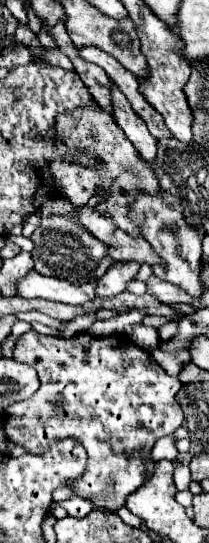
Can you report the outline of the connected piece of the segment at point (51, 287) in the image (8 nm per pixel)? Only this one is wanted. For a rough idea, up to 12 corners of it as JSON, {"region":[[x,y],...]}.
{"region":[[30,270],[16,296],[86,304],[96,284],[70,284]]}

